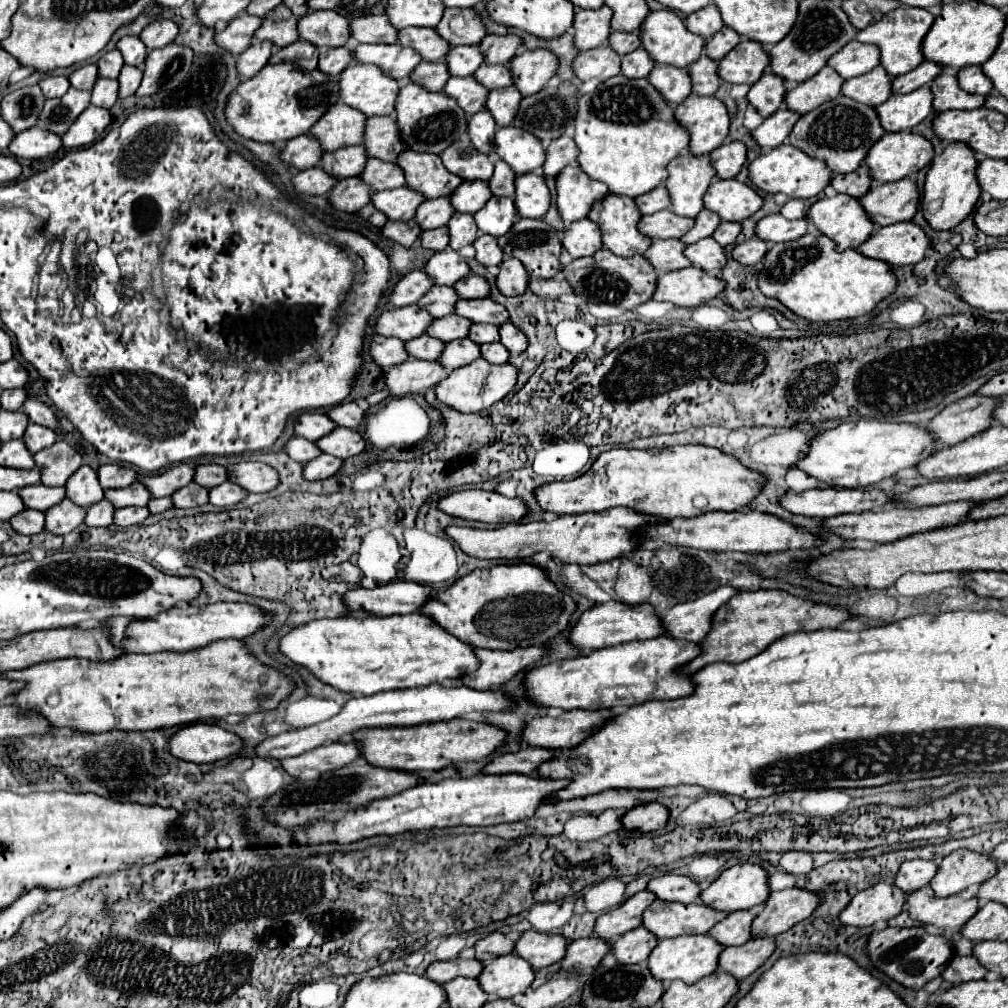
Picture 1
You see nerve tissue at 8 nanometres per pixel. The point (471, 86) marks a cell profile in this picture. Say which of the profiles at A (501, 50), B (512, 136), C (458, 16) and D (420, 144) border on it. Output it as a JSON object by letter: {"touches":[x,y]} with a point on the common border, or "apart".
{"A":"apart","B":"apart","C":"apart","D":{"touches":[456,103]}}

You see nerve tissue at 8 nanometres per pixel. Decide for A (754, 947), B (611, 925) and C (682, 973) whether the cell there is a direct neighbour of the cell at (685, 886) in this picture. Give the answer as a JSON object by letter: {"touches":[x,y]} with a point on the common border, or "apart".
{"A":"apart","B":{"touches":[652,893]},"C":"apart"}

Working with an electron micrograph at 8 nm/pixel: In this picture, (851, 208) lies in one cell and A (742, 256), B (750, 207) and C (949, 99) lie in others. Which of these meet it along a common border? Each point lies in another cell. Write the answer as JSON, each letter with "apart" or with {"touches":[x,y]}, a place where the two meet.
{"A":"apart","B":"apart","C":"apart"}

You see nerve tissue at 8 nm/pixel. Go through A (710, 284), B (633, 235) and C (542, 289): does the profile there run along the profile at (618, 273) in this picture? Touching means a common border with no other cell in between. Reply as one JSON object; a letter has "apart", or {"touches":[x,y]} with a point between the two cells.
{"A":{"touches":[655,287]},"B":{"touches":[621,255]},"C":{"touches":[570,285]}}

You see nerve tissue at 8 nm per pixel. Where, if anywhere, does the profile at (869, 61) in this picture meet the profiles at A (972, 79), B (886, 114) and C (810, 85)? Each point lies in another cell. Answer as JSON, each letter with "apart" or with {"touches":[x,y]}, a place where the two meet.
{"A":"apart","B":"apart","C":{"touches":[835,72]}}

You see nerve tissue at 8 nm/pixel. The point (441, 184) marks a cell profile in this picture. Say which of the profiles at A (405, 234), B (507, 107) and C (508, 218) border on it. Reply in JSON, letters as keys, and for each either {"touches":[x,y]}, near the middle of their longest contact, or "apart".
{"A":"apart","B":"apart","C":"apart"}

